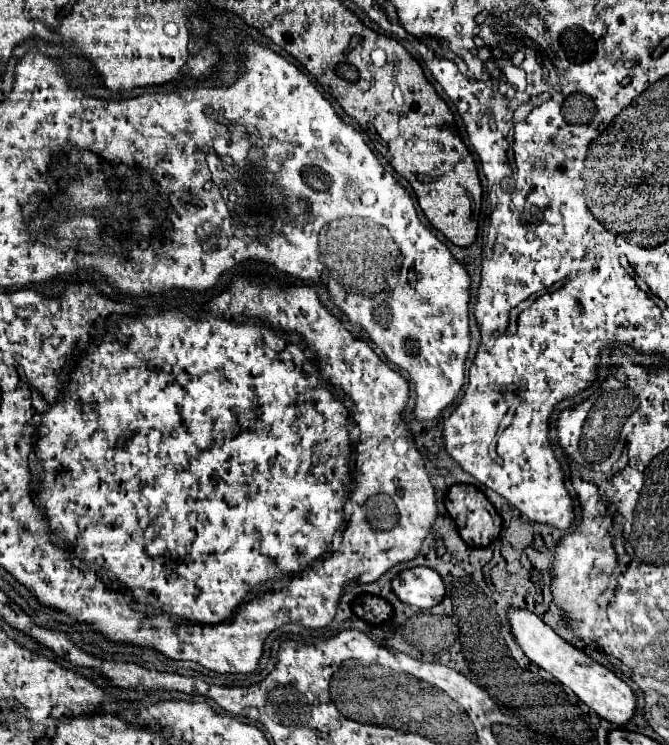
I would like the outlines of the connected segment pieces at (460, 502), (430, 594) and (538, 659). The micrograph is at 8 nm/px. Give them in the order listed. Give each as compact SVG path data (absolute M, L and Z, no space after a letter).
M456 484L448 490L444 504L468 546L486 548L498 538L502 518L480 488Z
M424 566L400 572L392 580L392 590L402 602L418 606L422 610L440 604L446 594L442 576L436 570Z
M520 608L508 610L508 620L512 624L512 634L518 640L524 654L550 672L554 678L558 678L564 686L568 686L584 704L588 704L600 718L612 722L614 726L626 726L628 720L634 716L636 710L636 696L632 688L622 682L612 670L604 668L596 660L592 660L586 652L578 650L576 646L568 644L564 638L560 638L548 624L544 624L536 614Z

